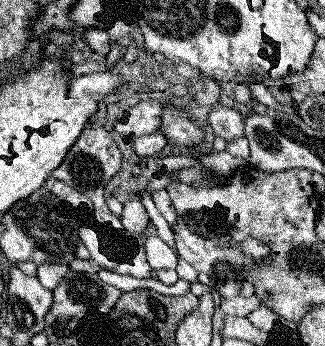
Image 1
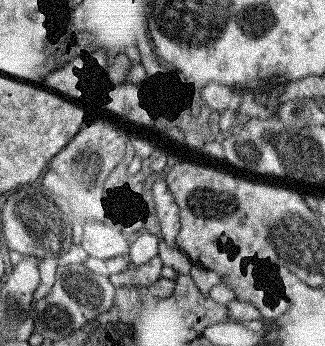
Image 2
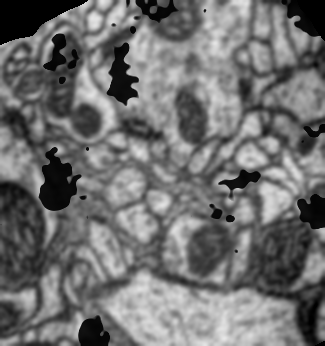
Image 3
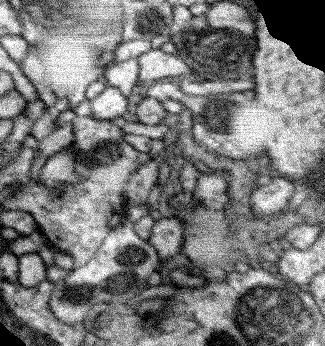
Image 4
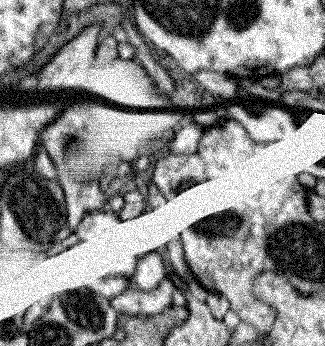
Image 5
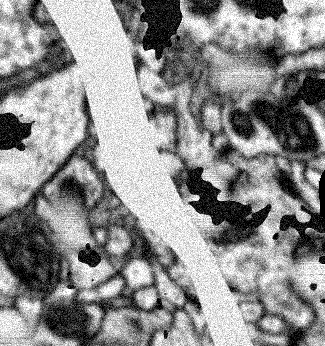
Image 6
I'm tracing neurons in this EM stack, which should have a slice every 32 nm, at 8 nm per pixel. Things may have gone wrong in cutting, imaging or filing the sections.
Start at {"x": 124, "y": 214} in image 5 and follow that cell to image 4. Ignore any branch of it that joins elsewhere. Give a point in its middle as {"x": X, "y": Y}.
{"x": 149, "y": 112}

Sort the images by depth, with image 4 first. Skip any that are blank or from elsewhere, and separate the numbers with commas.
4, 1, 3, 6, 2, 5

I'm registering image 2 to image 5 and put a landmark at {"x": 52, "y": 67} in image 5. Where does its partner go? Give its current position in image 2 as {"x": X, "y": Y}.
{"x": 62, "y": 73}

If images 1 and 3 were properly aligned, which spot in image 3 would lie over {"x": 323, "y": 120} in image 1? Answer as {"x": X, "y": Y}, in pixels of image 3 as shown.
{"x": 35, "y": 79}

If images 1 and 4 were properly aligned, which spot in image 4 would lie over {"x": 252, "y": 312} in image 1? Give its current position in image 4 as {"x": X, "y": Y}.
{"x": 12, "y": 125}

